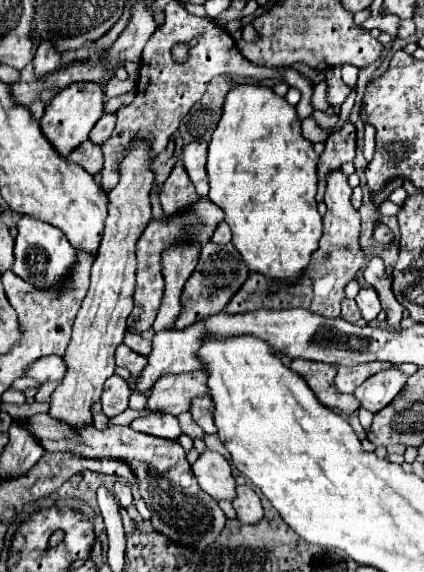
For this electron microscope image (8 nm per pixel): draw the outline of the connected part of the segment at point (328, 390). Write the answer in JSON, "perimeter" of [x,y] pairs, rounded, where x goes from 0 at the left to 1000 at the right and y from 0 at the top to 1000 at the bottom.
{"perimeter":[[[691,629],[686,647],[696,647],[700,654],[710,654],[719,661],[729,678],[743,685],[748,699],[757,706],[767,706],[771,713],[800,717],[818,727],[847,713],[847,703],[837,692],[804,689],[790,678],[790,668],[785,668],[785,661],[795,654],[790,640],[757,636],[757,633],[729,633],[729,629]]]}

